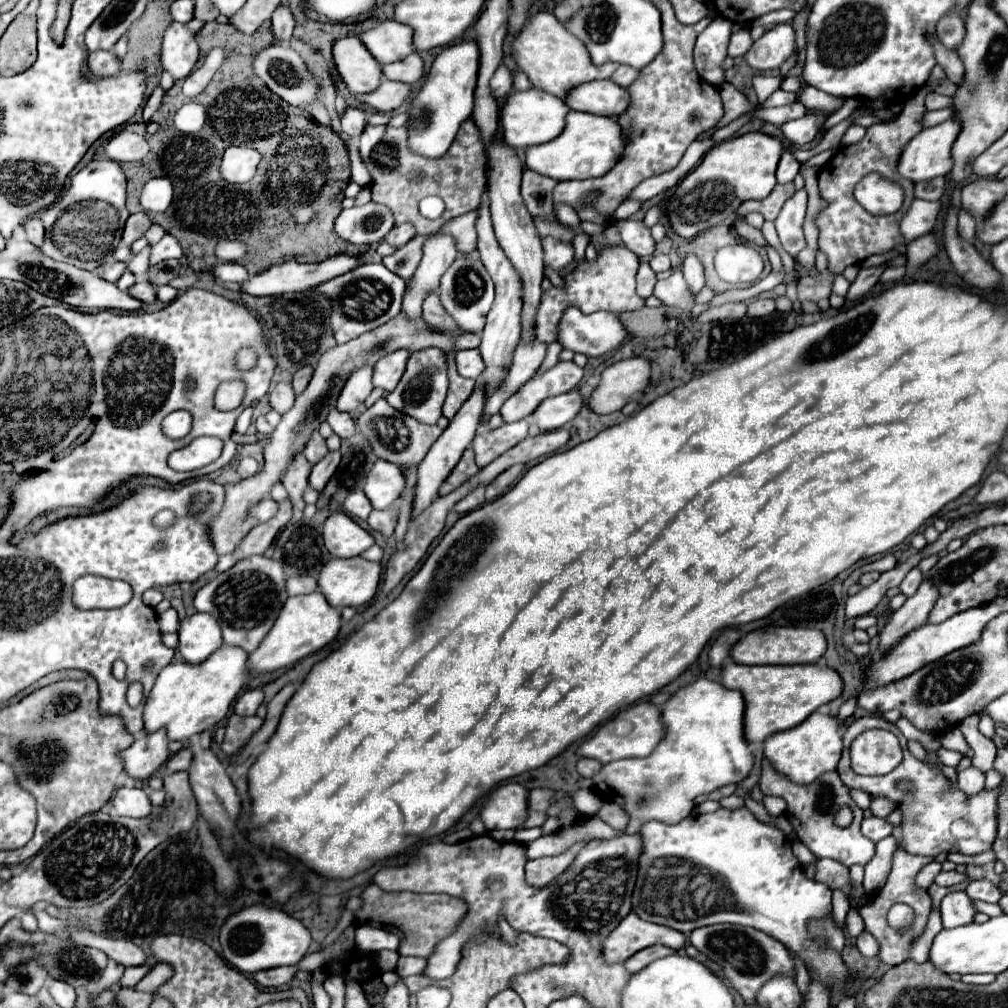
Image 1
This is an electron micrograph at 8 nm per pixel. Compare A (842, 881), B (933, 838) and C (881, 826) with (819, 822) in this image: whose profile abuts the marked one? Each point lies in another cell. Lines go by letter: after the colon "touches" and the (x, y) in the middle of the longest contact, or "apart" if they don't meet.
A: touches (835, 860)
B: touches (842, 780)
C: touches (864, 835)

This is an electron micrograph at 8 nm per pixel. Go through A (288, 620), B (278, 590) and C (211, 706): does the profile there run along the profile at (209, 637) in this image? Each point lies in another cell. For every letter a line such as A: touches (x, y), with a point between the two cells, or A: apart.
A: apart
B: touches (216, 622)
C: touches (203, 660)

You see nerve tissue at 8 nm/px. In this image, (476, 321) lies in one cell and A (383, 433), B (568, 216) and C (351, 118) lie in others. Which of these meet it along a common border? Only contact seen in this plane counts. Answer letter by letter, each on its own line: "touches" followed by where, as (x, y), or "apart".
A: apart
B: apart
C: apart

